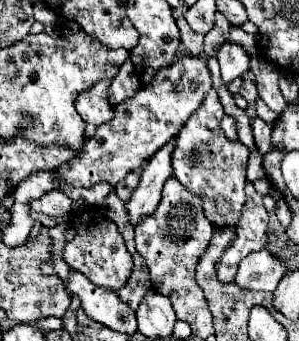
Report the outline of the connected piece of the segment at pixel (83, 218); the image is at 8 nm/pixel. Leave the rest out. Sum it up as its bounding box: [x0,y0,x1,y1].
[64,210,132,292]

